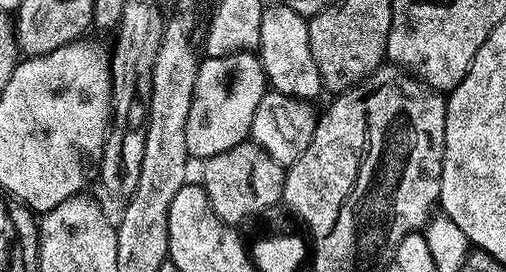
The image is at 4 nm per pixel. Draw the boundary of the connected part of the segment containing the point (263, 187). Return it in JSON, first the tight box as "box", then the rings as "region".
{"box":[202,139,285,226],"region":[[[249,139],[222,155],[214,155],[203,162],[204,178],[202,184],[212,210],[227,225],[239,226],[239,221],[259,214],[272,206],[279,206],[284,195],[285,166],[271,158],[261,145]]]}

